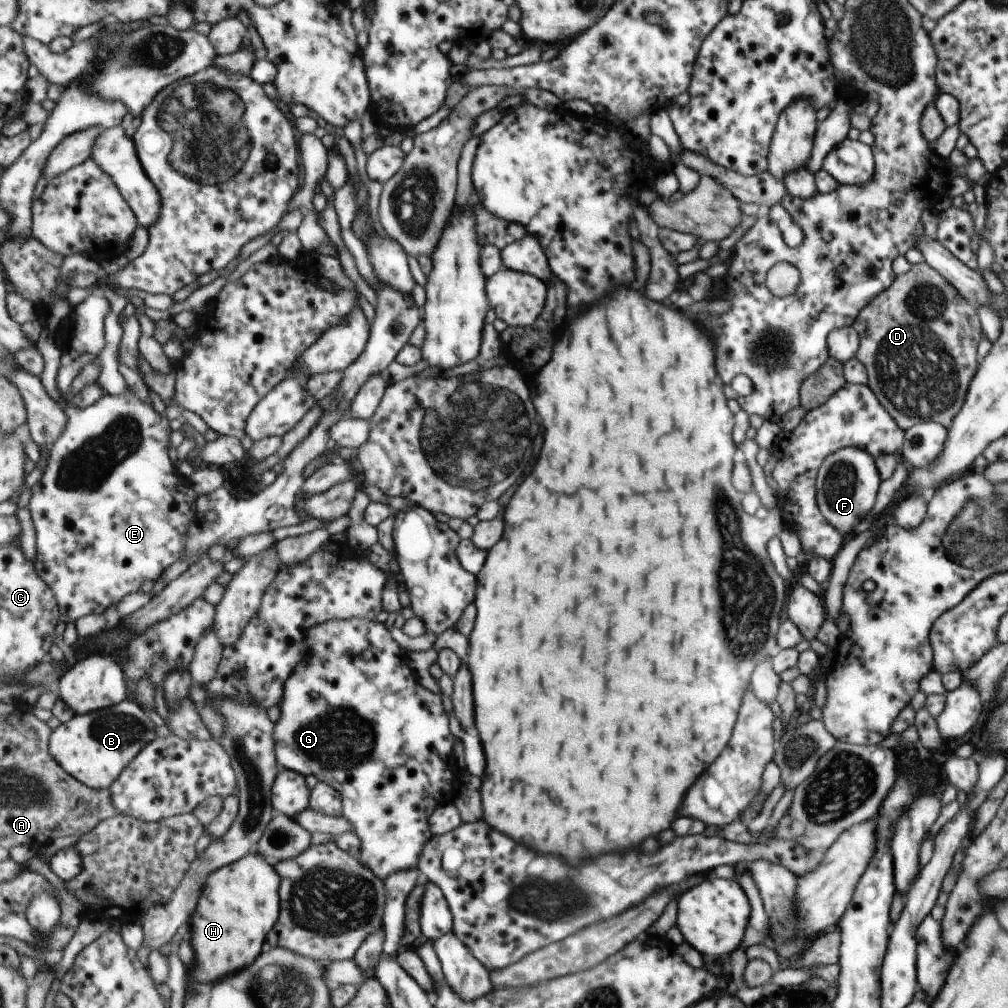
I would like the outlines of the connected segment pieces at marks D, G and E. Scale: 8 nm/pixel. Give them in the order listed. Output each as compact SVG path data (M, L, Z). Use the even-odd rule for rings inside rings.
M925 262L910 265L910 269L905 274L896 275L893 279L893 286L889 285L888 287L889 290L885 289L885 294L879 293L877 298L873 297L865 304L865 310L861 310L861 318L857 318L857 322L851 324L853 330L856 330L859 336L859 348L856 350L854 357L863 364L867 371L868 380L866 385L875 392L875 396L901 430L908 429L926 420L939 423L947 430L956 414L960 412L959 408L964 406L963 396L965 396L965 390L968 390L967 382L971 381L971 376L975 372L975 352L977 352L975 348L977 348L977 342L979 342L979 332L982 331L978 316L975 314L975 308L971 308L947 280Z
M353 617L350 619L329 620L329 622L321 624L321 626L313 626L313 630L309 630L305 642L307 642L307 648L309 648L311 654L305 658L307 662L303 662L301 666L298 666L293 671L291 678L286 682L285 696L279 706L281 708L281 717L276 723L274 734L277 741L276 755L278 763L281 769L297 771L305 776L312 774L319 781L330 784L341 793L342 803L344 804L343 816L348 818L349 822L352 822L354 826L353 832L357 833L362 842L359 860L365 863L365 866L368 866L379 878L385 880L394 872L418 868L424 846L433 836L429 817L432 816L433 811L440 804L445 803L443 795L449 790L446 780L450 771L455 769L453 742L455 742L456 738L449 730L449 716L447 716L447 712L443 708L441 695L429 692L427 688L423 688L417 682L417 678L413 676L413 672L409 668L407 652L397 644L397 640L391 636L391 632L387 630L385 623L377 622L376 619Z
M129 389L126 396L112 396L106 393L95 404L84 409L76 407L65 408L69 417L69 422L65 432L59 437L59 440L52 444L50 455L48 456L48 465L44 470L42 479L32 486L32 497L28 504L32 512L34 530L36 535L37 553L33 561L36 571L45 579L50 587L54 590L60 611L66 614L71 621L87 616L87 614L101 614L109 606L119 604L127 594L142 590L143 583L146 580L156 581L162 578L164 572L175 562L180 561L186 553L186 545L190 537L190 523L201 522L203 514L197 511L197 498L191 500L191 490L181 490L187 488L183 478L177 474L175 464L171 462L169 453L173 443L171 426L169 421L159 410L155 410L149 404L141 402L135 394Z

